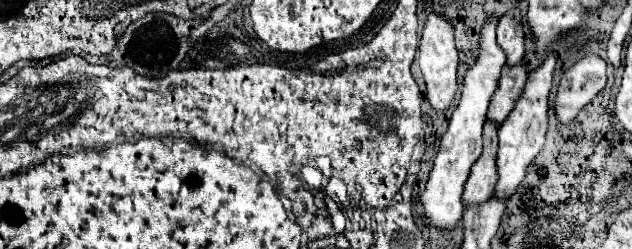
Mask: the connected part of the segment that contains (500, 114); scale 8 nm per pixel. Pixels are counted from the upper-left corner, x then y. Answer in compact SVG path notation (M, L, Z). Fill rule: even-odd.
M519 62L515 66L509 66L505 64L501 68L501 80L497 84L497 90L495 90L495 96L491 98L491 104L489 104L489 120L495 122L497 126L503 124L503 120L509 116L509 112L513 110L521 90L523 90L523 84L525 84L525 76L527 76L527 64Z

